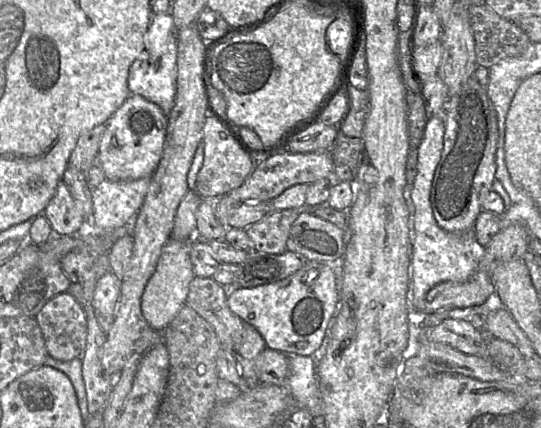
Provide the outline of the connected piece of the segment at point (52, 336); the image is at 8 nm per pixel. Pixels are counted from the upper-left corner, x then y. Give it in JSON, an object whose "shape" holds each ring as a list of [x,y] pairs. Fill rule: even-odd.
{"shape":[[[69,292],[52,297],[35,315],[35,319],[49,356],[59,361],[69,361],[82,356],[87,340],[86,315],[82,306]]]}

